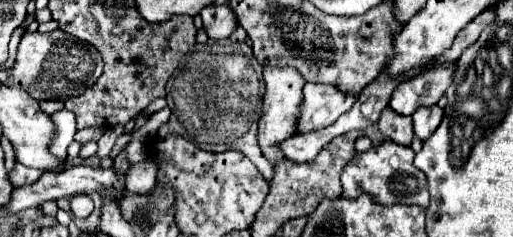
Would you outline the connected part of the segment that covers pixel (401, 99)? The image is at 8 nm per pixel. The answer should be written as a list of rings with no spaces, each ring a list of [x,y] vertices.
[[[438,65],[428,69],[420,77],[408,79],[400,87],[396,87],[390,99],[390,107],[400,115],[412,115],[418,107],[436,105],[452,81],[454,69],[456,65]]]

